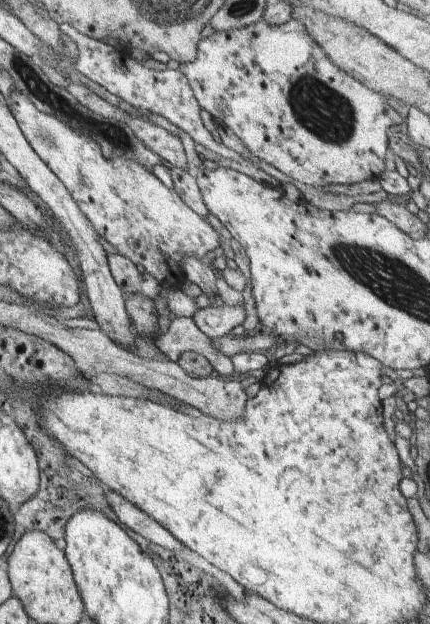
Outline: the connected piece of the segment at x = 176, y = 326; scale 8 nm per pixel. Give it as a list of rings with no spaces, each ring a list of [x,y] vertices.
[[[173,317],[168,333],[160,335],[154,344],[171,361],[177,362],[182,351],[194,351],[206,357],[222,377],[230,378],[233,374],[231,357],[214,346],[212,339],[196,326],[192,317]]]

